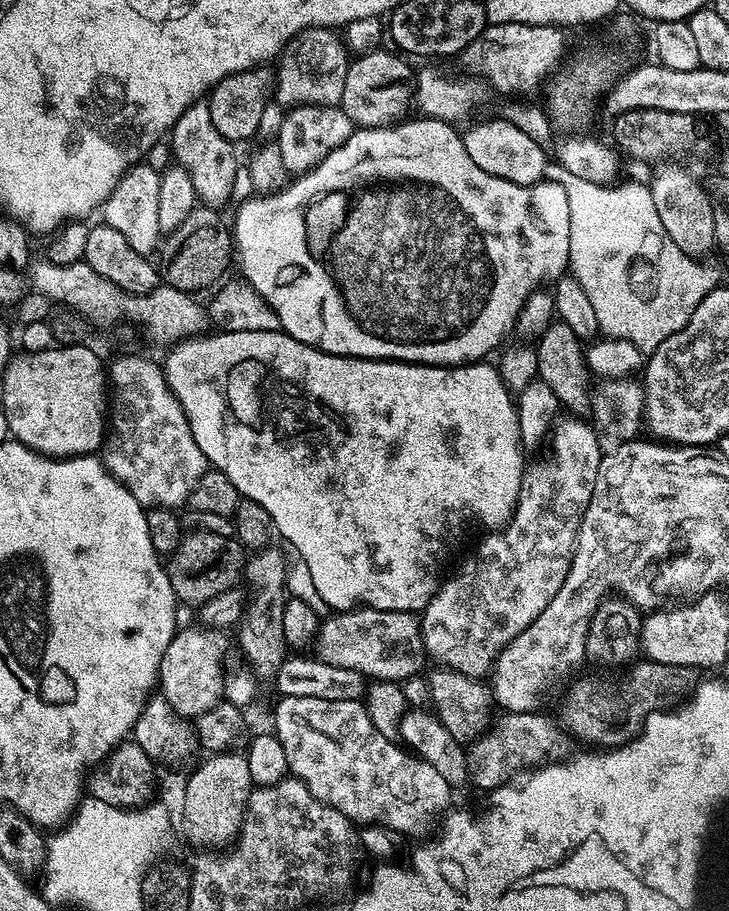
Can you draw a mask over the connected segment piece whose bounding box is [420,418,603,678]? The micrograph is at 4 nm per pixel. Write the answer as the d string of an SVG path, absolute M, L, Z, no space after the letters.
M580 418L561 419L550 436L552 440L552 460L544 460L541 464L529 463L524 469L522 486L518 494L518 502L512 517L499 530L492 530L488 536L472 552L472 557L453 574L445 579L436 589L436 595L424 607L420 616L420 629L424 635L424 650L429 657L437 661L437 665L452 668L473 678L484 678L491 673L498 654L558 594L562 582L566 582L566 574L572 565L572 553L576 551L577 532L584 517L586 506L593 496L594 481L598 466L603 456L596 435L597 431Z

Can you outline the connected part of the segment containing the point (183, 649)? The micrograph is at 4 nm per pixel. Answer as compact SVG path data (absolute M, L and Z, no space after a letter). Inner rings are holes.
M198 624L177 629L160 663L158 688L178 715L197 718L225 699L224 664L232 640L223 627Z

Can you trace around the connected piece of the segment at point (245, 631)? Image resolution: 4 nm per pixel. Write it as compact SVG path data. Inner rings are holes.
M266 548L259 551L256 555L253 555L246 564L245 575L252 580L259 580L258 588L251 598L247 601L246 609L237 625L236 631L238 631L238 640L236 636L236 642L240 644L242 654L249 666L249 673L251 677L259 683L275 681L277 672L282 666L285 659L288 657L288 647L285 642L285 634L283 633L283 611L288 601L288 593L285 587L285 580L287 578L288 566L283 556L273 548Z

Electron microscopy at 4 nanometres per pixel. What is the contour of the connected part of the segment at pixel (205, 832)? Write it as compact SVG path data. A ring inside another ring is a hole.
M231 750L209 755L184 784L184 836L196 850L224 850L239 837L254 787L247 758Z

